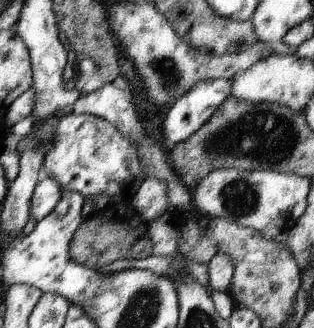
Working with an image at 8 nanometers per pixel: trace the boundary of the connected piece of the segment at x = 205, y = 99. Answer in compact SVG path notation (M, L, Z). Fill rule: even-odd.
M232 78L200 81L166 114L163 127L169 147L186 141L203 127L230 96Z

